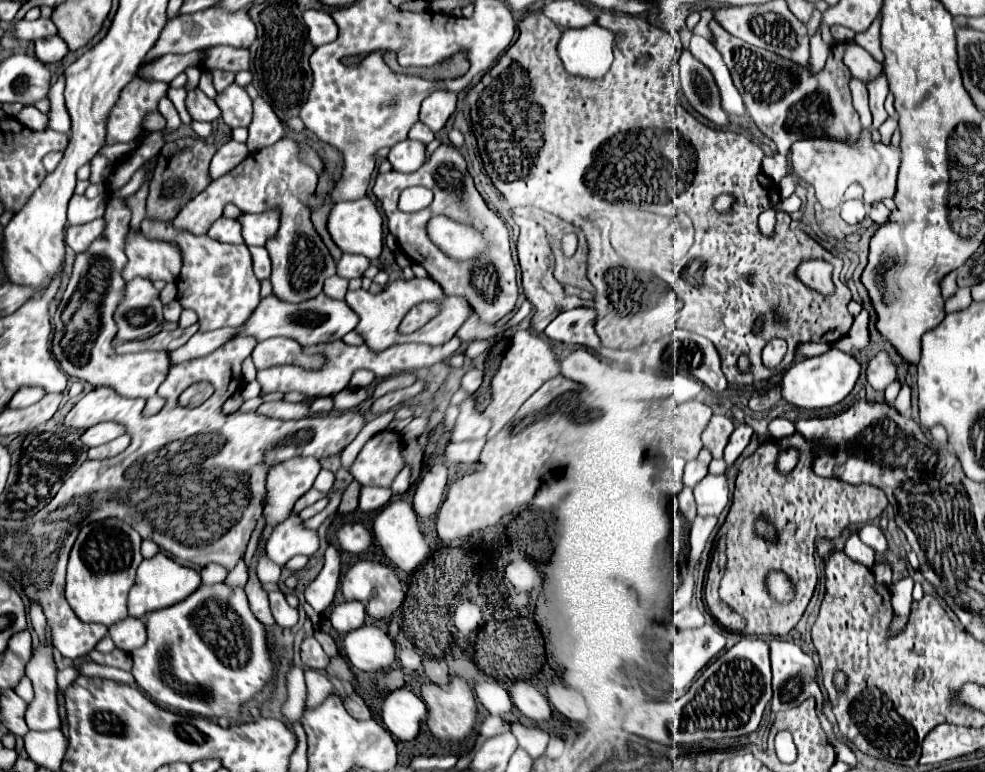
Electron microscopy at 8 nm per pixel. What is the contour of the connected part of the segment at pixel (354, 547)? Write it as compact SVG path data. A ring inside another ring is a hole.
M356 522L356 524L344 524L336 530L334 534L334 540L336 540L336 546L342 550L342 552L350 552L350 554L362 554L366 552L372 542L374 542L374 536L372 532Z

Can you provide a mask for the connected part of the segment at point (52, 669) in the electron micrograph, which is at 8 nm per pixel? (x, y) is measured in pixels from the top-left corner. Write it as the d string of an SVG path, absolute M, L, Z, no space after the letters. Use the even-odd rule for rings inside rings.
M46 626L46 642L38 644L26 664L26 676L34 684L34 700L26 710L26 724L30 730L54 730L60 728L58 704L56 704L56 662L54 646L50 642L50 626Z

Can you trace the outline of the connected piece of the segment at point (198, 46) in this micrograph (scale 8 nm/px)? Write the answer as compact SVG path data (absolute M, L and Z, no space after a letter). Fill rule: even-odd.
M214 6L214 8L202 10L202 12L194 12L194 14L180 14L178 18L170 20L166 24L166 28L160 34L160 40L148 52L146 62L152 60L152 58L158 58L162 54L168 54L168 52L186 54L186 52L192 52L192 50L204 50L204 48L218 46L218 44L226 44L226 46L232 46L232 48L250 48L250 44L254 44L256 36L258 36L256 24L250 18L246 8L230 12L222 6Z

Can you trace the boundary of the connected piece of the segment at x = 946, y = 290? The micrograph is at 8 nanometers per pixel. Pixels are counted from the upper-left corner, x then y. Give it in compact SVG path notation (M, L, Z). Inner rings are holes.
M950 272L950 274L946 274L944 278L942 278L942 282L940 282L940 288L942 288L942 296L944 296L944 300L946 298L950 298L954 292L956 292L956 272Z

